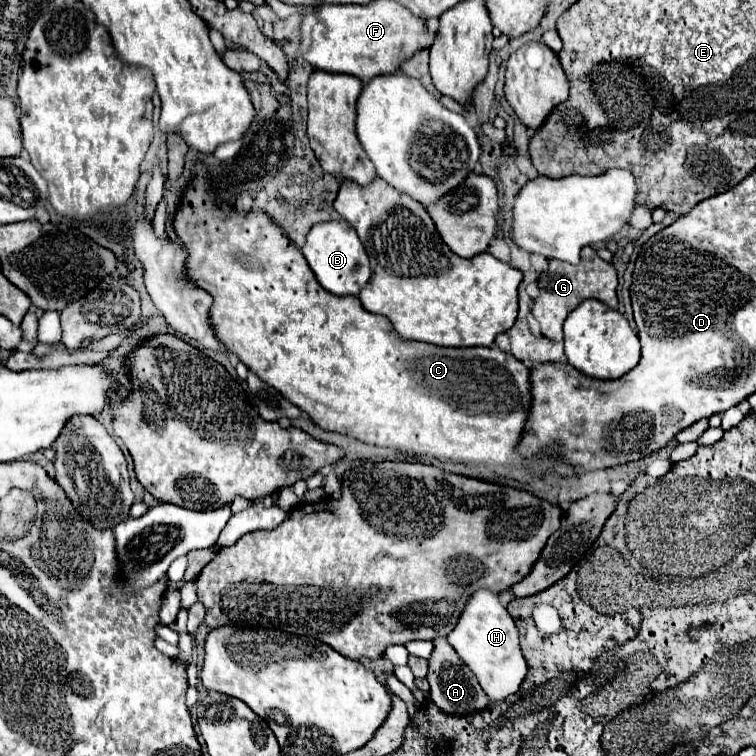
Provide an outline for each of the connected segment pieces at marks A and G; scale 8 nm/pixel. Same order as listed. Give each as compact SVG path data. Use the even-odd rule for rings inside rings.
M435 638L433 644L435 644L435 650L429 658L429 674L427 674L427 680L431 684L433 704L441 712L451 714L451 716L469 716L469 714L485 710L491 704L491 700L479 686L479 682L477 682L475 674L469 670L469 666L459 658L455 648L447 642L447 638Z
M587 246L581 250L581 262L577 266L549 260L549 270L539 276L539 290L541 294L533 304L533 316L541 324L541 334L551 340L563 340L563 322L581 300L595 298L609 308L617 308L617 270L613 264L601 260L591 246Z

